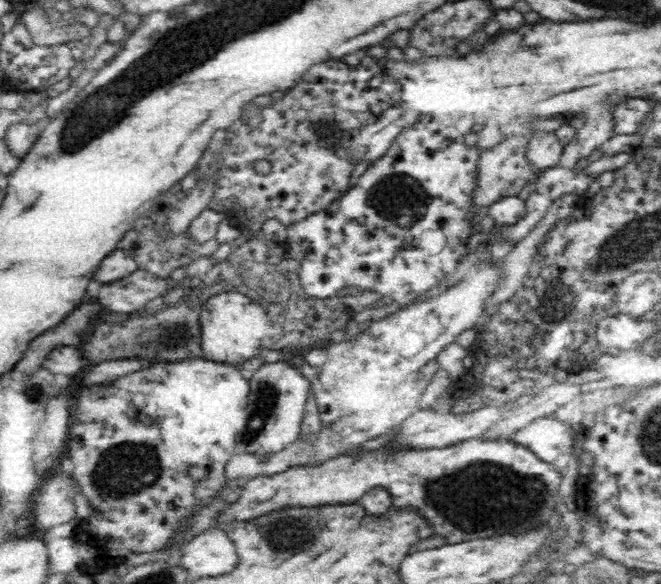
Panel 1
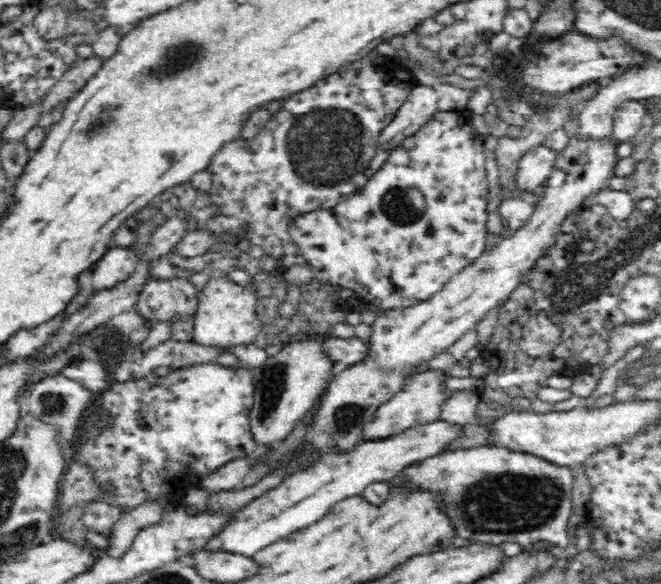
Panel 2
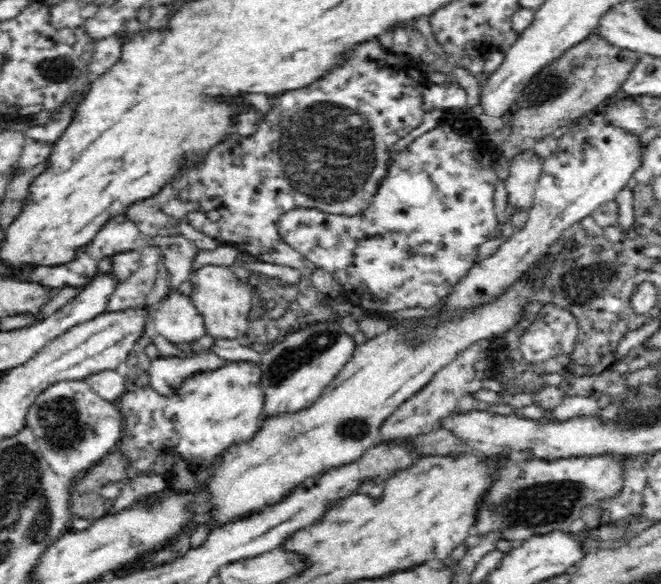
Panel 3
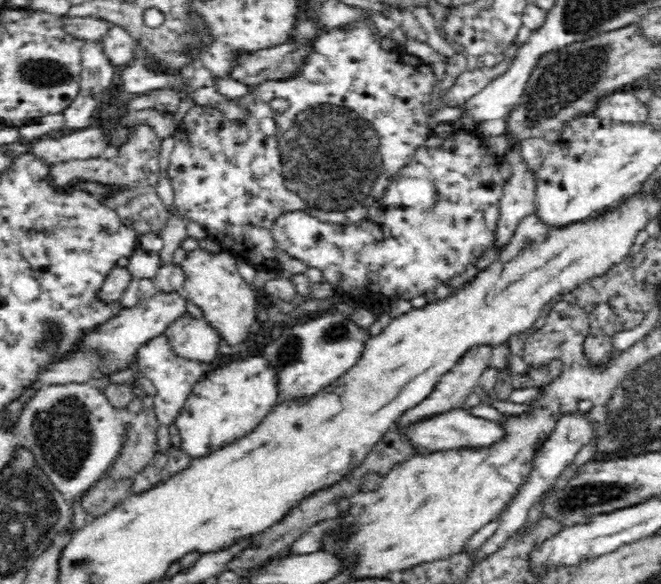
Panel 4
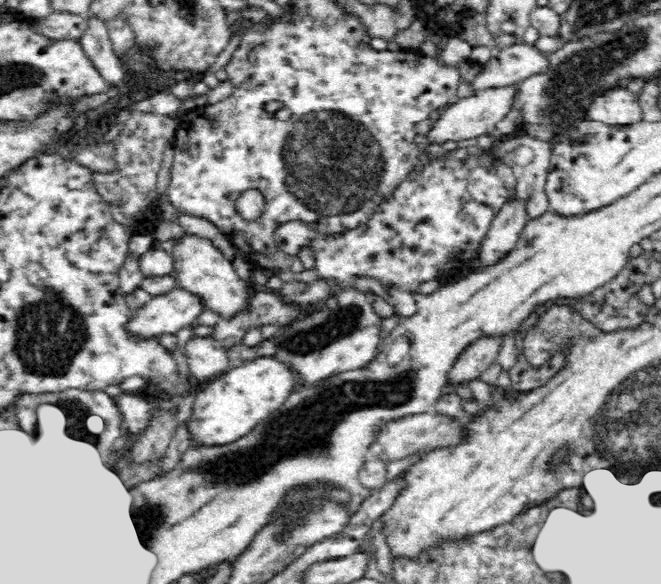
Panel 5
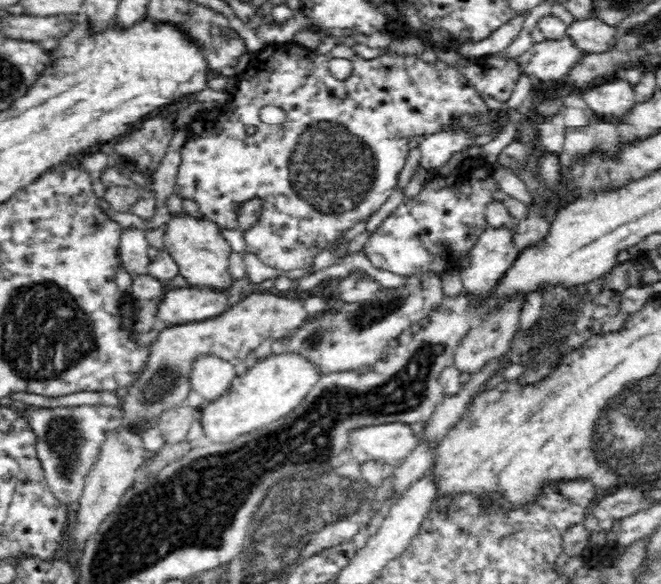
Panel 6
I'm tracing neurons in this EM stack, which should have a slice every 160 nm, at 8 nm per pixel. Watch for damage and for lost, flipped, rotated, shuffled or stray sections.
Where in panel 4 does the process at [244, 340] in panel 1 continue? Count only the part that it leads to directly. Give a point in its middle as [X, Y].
[230, 306]

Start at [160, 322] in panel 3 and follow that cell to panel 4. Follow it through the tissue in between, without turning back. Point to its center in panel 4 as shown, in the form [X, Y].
[193, 338]

